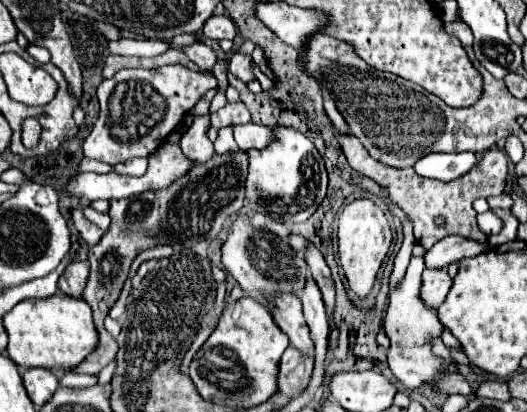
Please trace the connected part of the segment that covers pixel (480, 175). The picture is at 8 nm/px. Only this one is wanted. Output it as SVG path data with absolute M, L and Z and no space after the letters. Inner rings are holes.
M336 131L336 135L340 139L342 149L346 151L346 159L350 161L350 167L356 169L358 173L366 175L366 177L372 177L376 183L386 185L388 193L390 193L390 199L396 205L400 205L406 215L412 217L412 221L414 221L414 237L424 249L430 249L434 243L438 243L442 237L446 237L450 233L472 239L472 241L478 241L478 243L488 241L486 233L482 233L480 227L478 227L476 213L472 209L472 201L476 197L490 197L490 195L502 194L505 191L508 157L506 157L504 151L492 149L492 151L484 153L482 161L478 161L478 165L476 165L476 169L472 169L472 173L466 173L464 177L458 177L454 181L444 183L444 181L420 177L420 175L414 173L412 167L408 167L408 169L392 169L392 167L380 165L378 161L374 161L368 155L368 151L362 147L362 143L354 135L342 137L338 131ZM438 215L442 215L446 219L446 227L434 227L434 217L438 217Z

